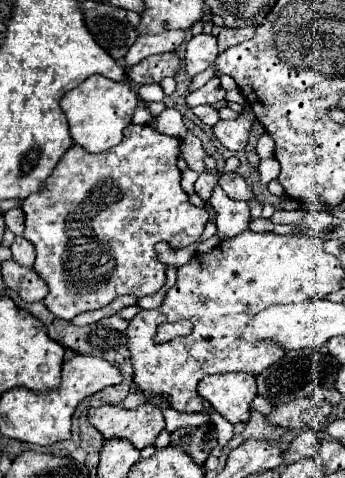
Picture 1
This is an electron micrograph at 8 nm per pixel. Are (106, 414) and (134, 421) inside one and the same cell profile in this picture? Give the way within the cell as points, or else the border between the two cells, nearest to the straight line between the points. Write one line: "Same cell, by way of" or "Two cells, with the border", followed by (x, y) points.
Same cell, by way of (120, 417)

